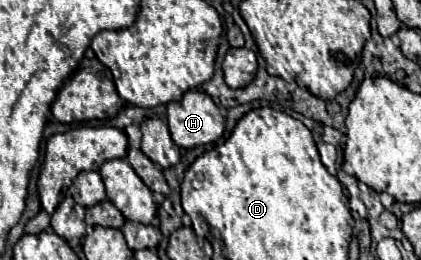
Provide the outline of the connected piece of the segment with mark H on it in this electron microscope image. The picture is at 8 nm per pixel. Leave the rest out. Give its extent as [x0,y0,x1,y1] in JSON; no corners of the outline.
[167,90,224,148]

